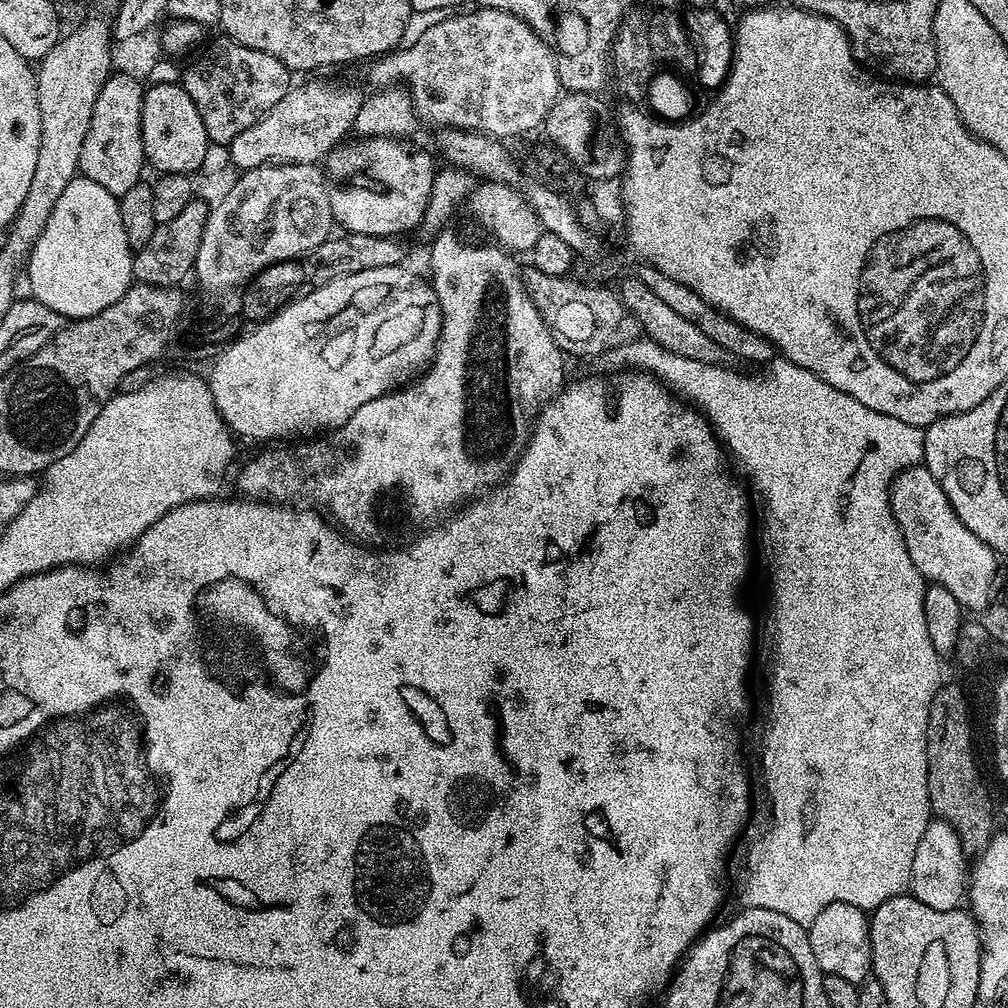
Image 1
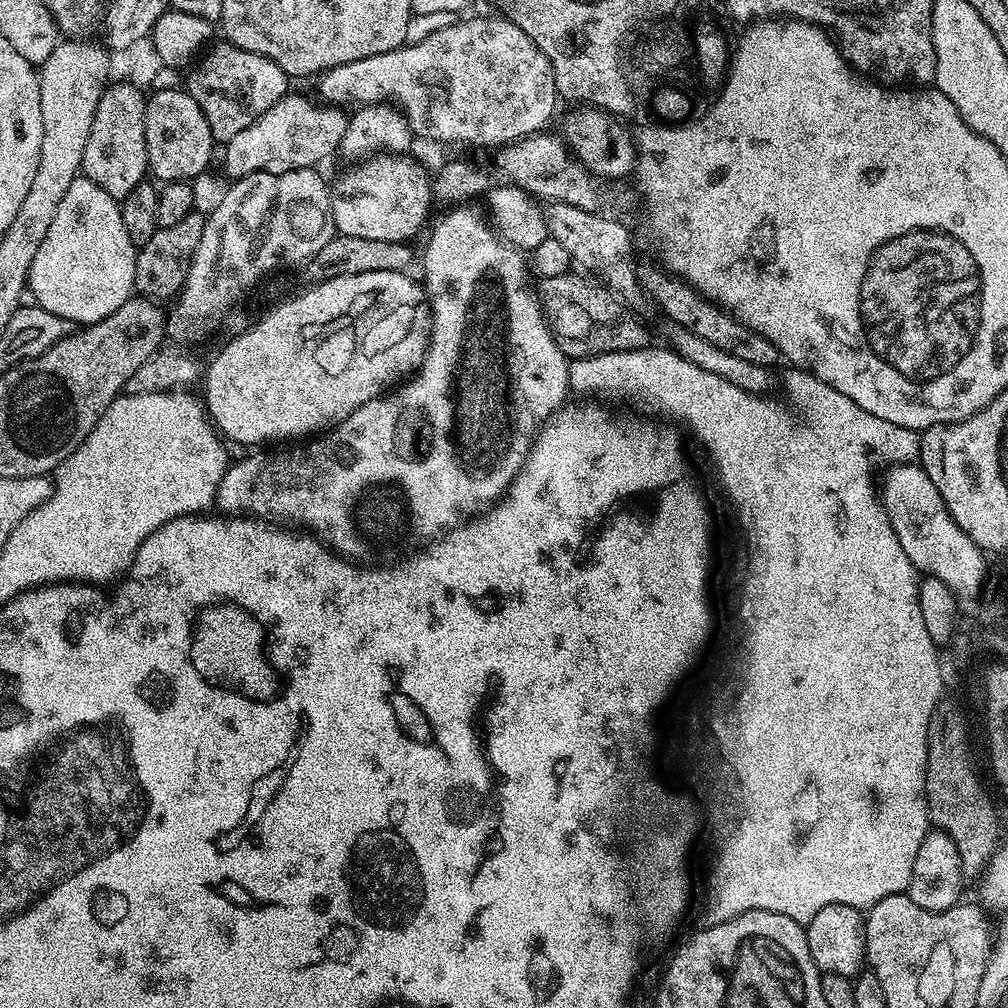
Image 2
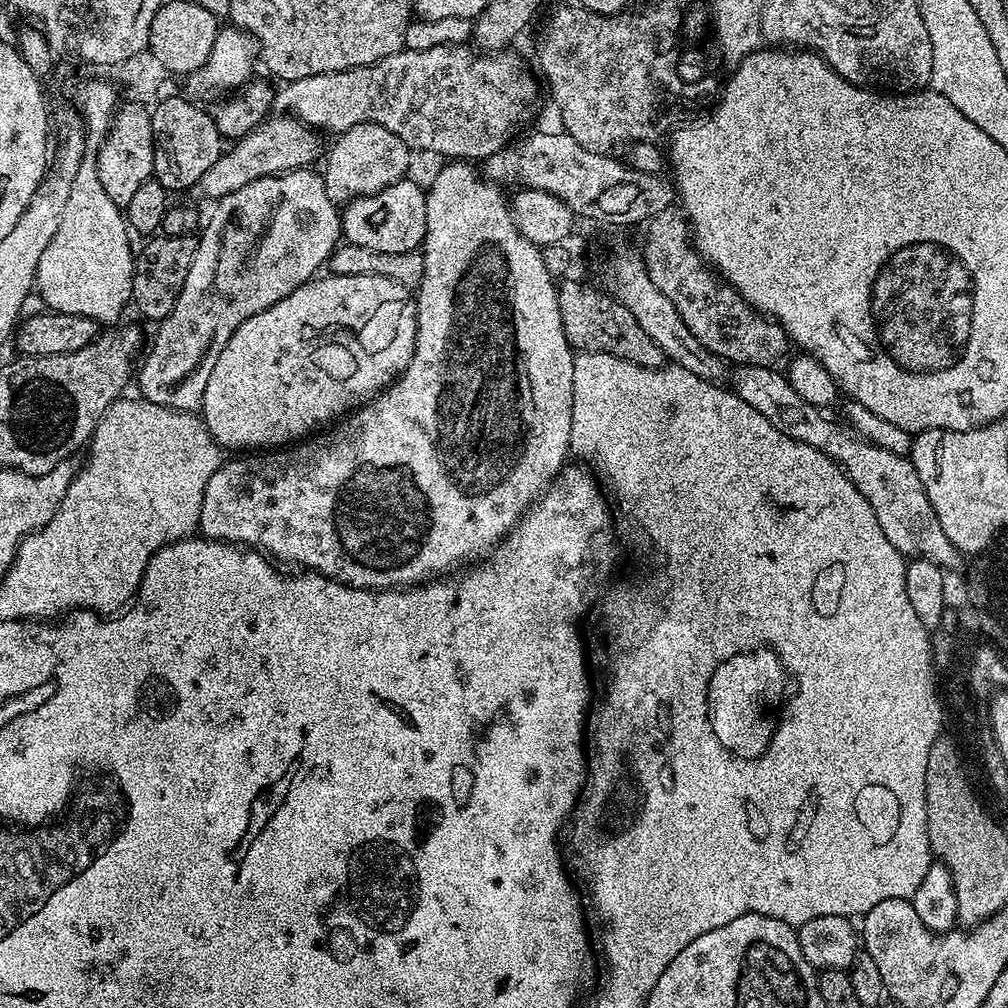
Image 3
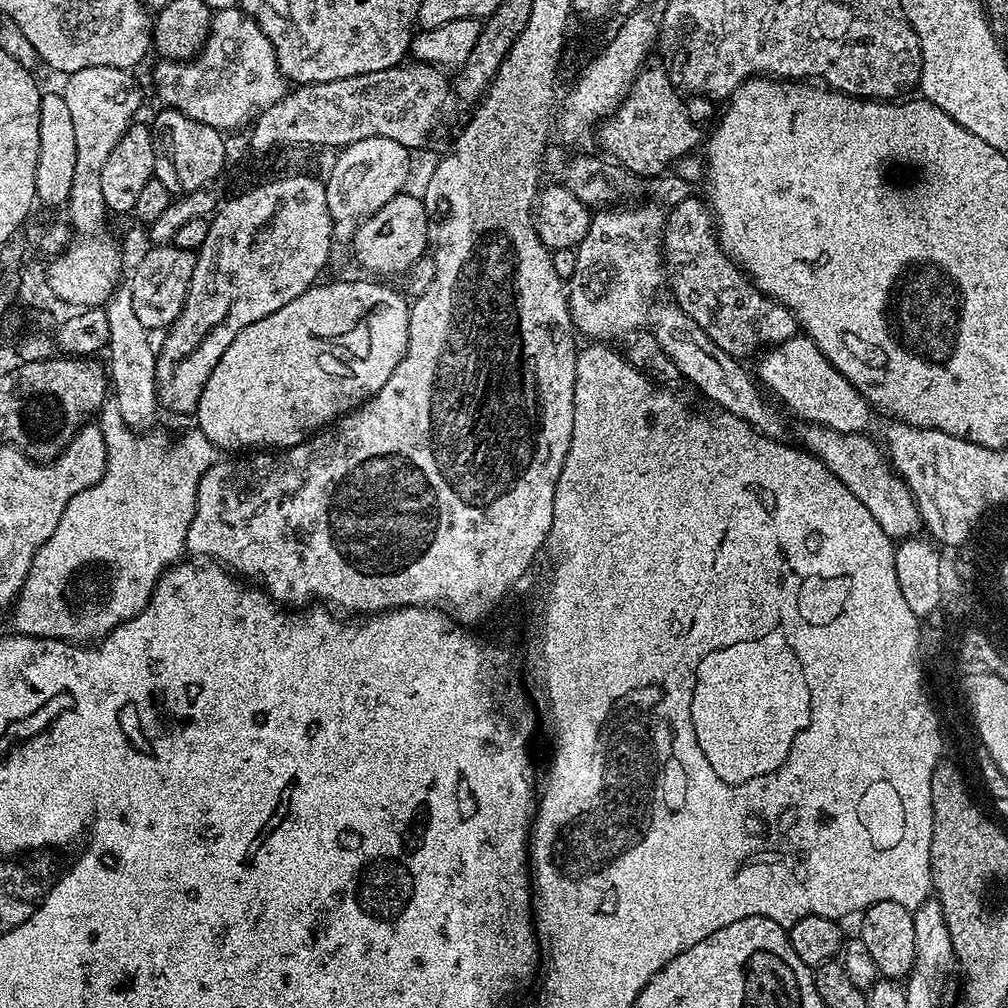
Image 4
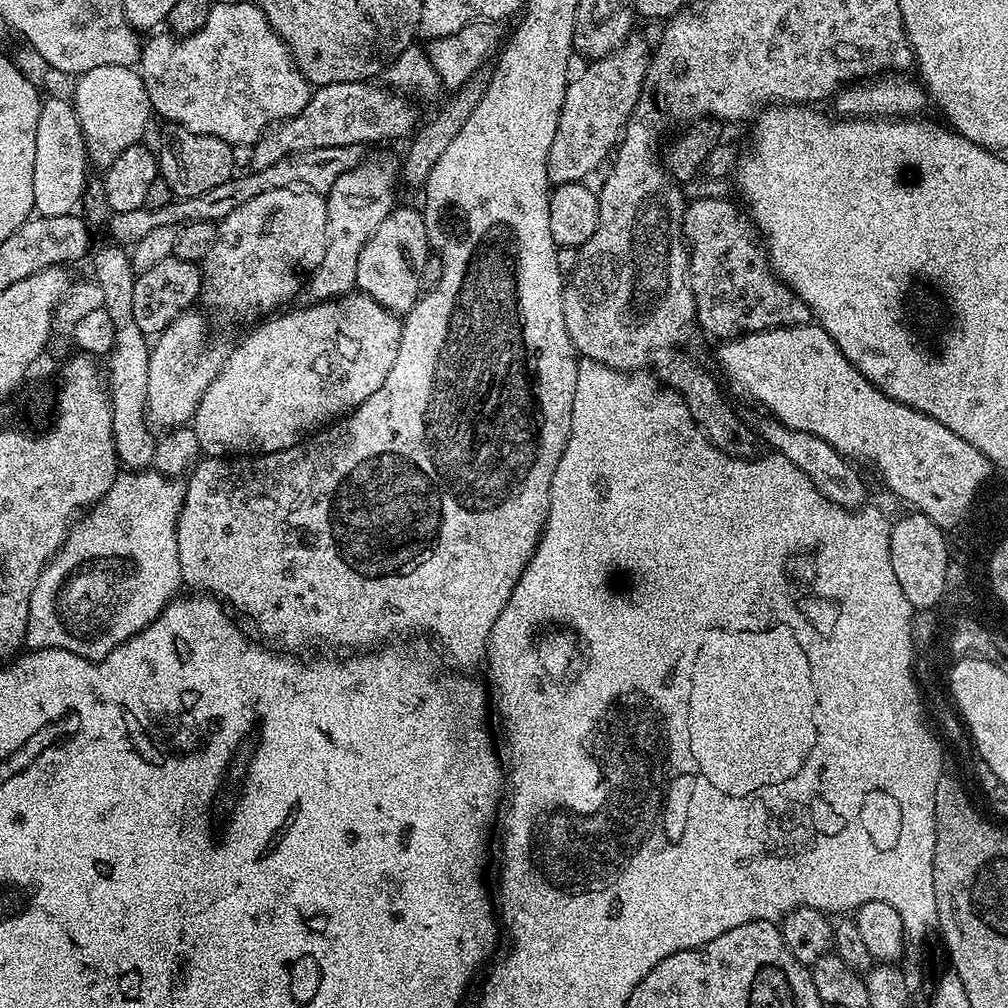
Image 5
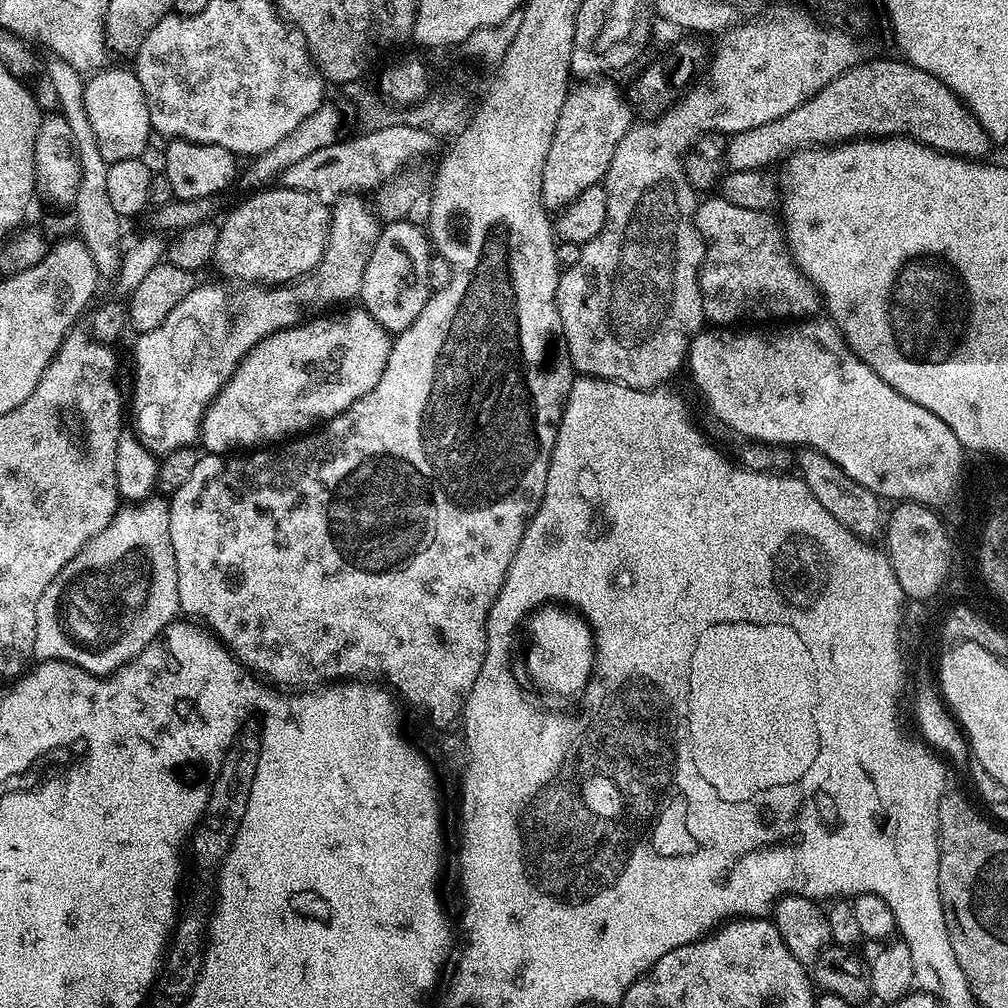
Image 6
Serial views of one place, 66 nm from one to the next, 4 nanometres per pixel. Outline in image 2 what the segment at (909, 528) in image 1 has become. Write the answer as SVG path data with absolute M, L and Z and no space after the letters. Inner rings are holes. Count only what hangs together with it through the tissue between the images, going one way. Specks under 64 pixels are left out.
M916 462L894 464L885 472L888 473L884 476L884 488L882 484L878 495L890 518L890 526L894 526L894 534L898 534L898 542L902 542L902 550L906 550L906 558L910 558L917 573L933 576L961 590L975 587L985 569L980 565L980 552L972 548L974 542L966 538L950 510L946 510L946 502L942 502L938 486L930 482L930 474Z

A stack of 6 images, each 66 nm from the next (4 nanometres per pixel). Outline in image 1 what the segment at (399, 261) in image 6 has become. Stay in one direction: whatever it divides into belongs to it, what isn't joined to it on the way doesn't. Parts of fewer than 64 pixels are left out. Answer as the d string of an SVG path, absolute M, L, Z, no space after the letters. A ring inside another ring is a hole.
M365 136L363 138L353 139L353 141L353 144L348 144L349 142L339 143L326 157L326 164L328 164L328 168L326 167L326 176L332 183L328 197L330 198L330 210L332 211L333 221L335 221L339 227L341 224L342 227L340 228L343 229L345 233L387 236L393 238L399 237L399 232L405 232L405 234L411 233L422 218L423 212L428 208L428 199L431 196L431 184L434 182L434 178L438 171L437 165L432 165L432 160L426 153L415 152L410 145L404 144L408 142L400 138L393 138L391 136Z

